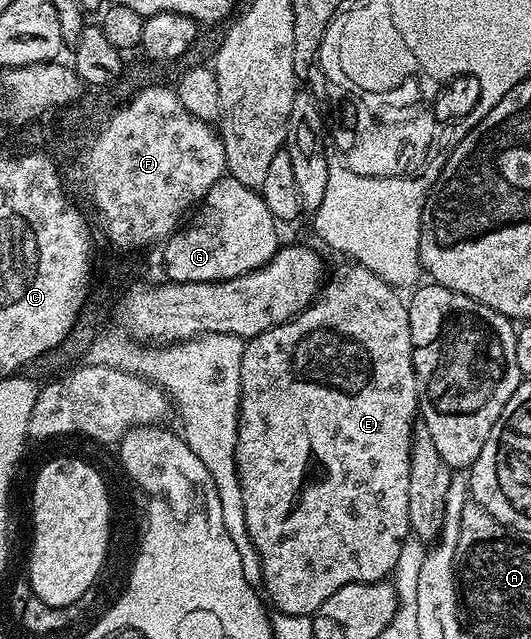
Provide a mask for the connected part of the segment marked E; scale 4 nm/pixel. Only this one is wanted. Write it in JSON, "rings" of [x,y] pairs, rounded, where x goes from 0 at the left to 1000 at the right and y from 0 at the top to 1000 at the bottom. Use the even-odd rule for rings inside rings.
{"rings":[[[678,429],[680,432],[627,432],[620,438],[620,446],[605,459],[588,465],[586,474],[559,490],[550,501],[537,507],[518,510],[495,523],[461,532],[458,548],[458,567],[450,573],[450,642],[446,643],[446,696],[443,698],[443,717],[446,718],[446,746],[450,761],[458,770],[458,804],[465,811],[465,836],[480,854],[480,861],[492,875],[492,906],[495,923],[499,920],[508,939],[518,945],[516,953],[544,962],[591,962],[601,948],[608,945],[640,919],[657,914],[697,914],[702,909],[727,906],[740,895],[751,876],[753,858],[765,844],[774,839],[770,829],[770,775],[766,761],[770,759],[770,698],[778,685],[778,665],[782,653],[789,645],[785,631],[785,587],[778,577],[778,537],[774,535],[774,510],[770,509],[770,484],[757,459],[750,452],[733,446],[721,438],[697,429]],[[635,595],[657,595],[657,613],[642,609],[642,601]]]}

